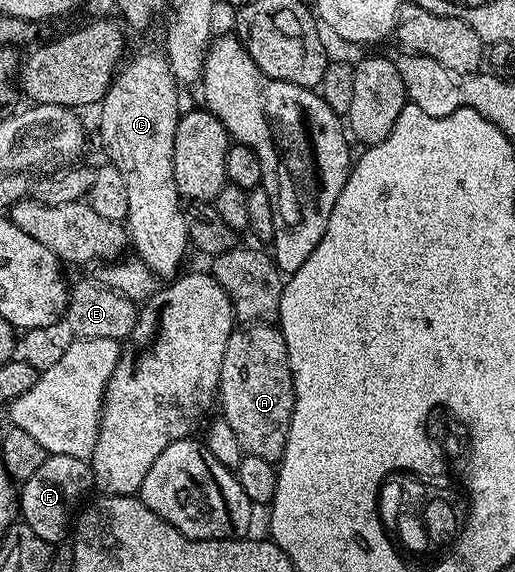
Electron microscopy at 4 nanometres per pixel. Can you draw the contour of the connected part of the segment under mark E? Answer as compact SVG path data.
M123 257L100 266L103 268L99 271L99 279L108 288L98 287L95 283L79 283L75 288L73 286L70 288L65 326L72 331L75 339L109 337L123 341L130 336L131 330L135 328L137 307L127 299L139 299L138 301L150 299L157 290L157 276L138 257L127 258Z

